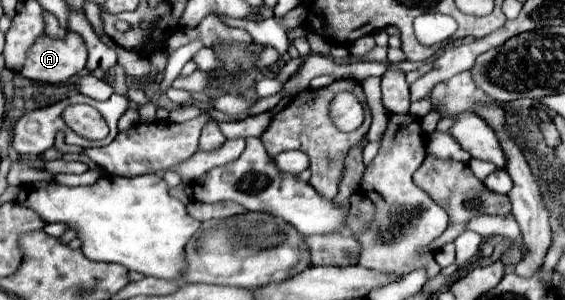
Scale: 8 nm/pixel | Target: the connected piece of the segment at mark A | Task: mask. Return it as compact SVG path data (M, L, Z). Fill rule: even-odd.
M68 31L62 39L40 35L28 49L22 77L42 83L66 83L86 67L88 49L82 35Z

